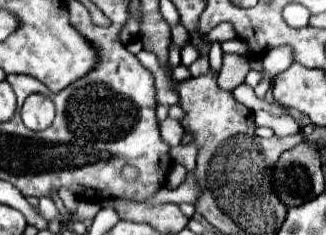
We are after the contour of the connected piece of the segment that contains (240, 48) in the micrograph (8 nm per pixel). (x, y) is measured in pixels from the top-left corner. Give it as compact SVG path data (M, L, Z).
M229 39L229 41L221 41L221 51L223 53L237 53L237 55L249 55L247 43L239 41L239 39Z

